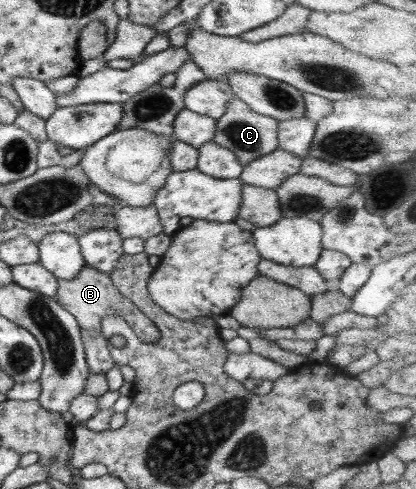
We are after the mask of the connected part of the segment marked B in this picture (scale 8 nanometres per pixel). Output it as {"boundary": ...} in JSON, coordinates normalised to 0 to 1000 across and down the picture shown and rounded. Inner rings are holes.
{"boundary":[[[204,540],[185,564],[171,573],[137,571],[137,585],[135,618],[175,644],[190,663],[216,763],[255,765],[276,751],[262,710],[257,710],[260,699],[245,683],[243,663],[252,646],[286,646],[341,699],[363,703],[385,691],[377,667],[334,630],[325,628],[325,622],[317,622],[305,607],[286,597],[257,558]]]}

